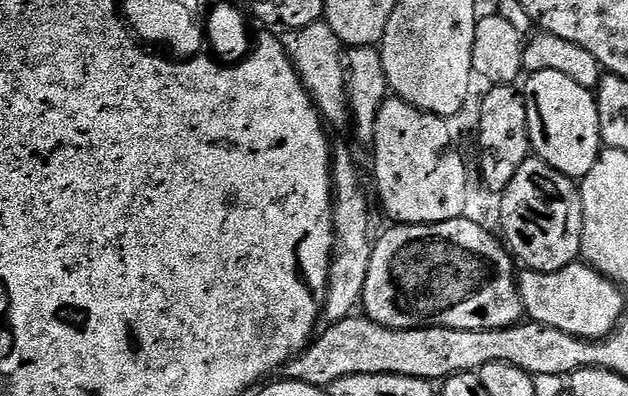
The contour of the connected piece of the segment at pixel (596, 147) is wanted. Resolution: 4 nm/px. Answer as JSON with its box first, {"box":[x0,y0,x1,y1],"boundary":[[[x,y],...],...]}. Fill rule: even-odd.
{"box":[522,70,602,181],"boundary":[[[558,70],[534,72],[527,79],[523,81],[522,95],[531,151],[539,159],[554,166],[554,170],[579,181],[590,174],[590,170],[594,170],[594,162],[602,151],[595,95],[589,89],[578,86],[574,78],[566,78],[566,74]]]}

